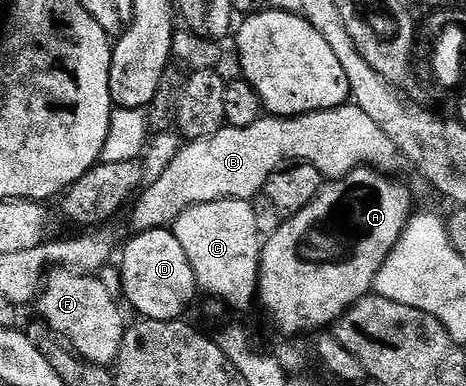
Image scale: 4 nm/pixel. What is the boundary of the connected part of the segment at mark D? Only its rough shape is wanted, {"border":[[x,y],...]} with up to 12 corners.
{"border":[[167,227],[122,256],[125,298],[151,322],[177,321],[198,294]]}

